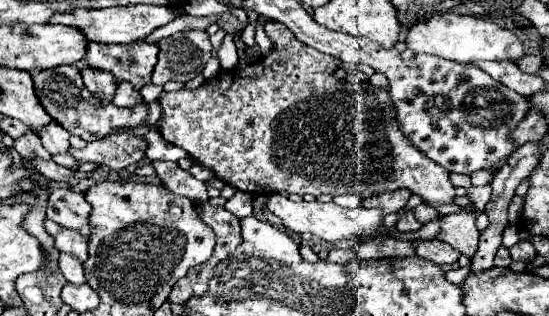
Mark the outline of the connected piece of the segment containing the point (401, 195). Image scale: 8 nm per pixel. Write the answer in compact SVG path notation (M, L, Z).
M394 190L394 192L384 192L384 194L376 194L364 200L364 206L376 206L382 208L384 214L390 212L398 212L400 208L406 206L406 202L410 200L412 192L410 190Z

